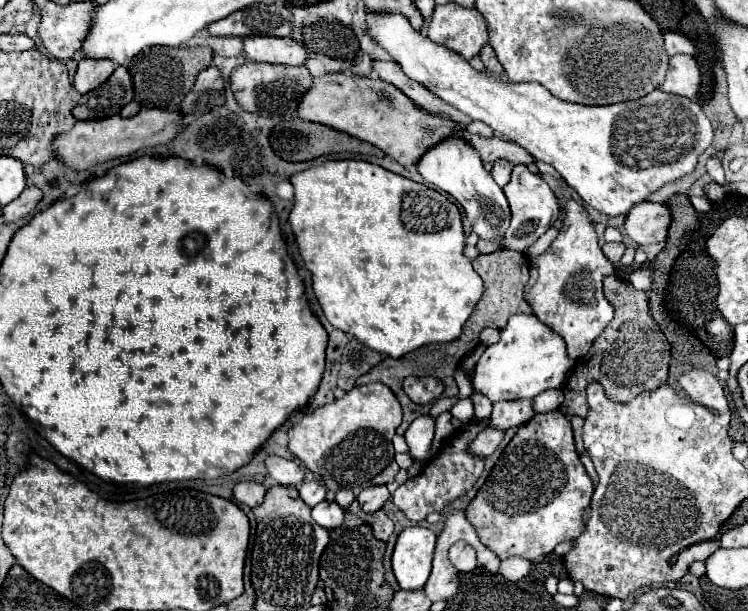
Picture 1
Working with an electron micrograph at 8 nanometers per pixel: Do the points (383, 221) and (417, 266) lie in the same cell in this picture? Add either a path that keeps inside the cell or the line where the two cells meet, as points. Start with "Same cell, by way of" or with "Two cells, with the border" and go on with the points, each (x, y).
Same cell, by way of (394, 244)

